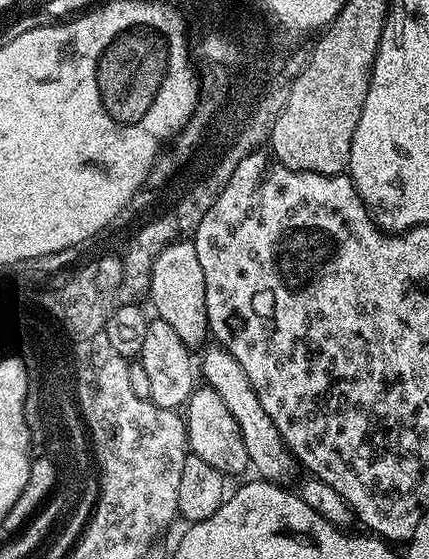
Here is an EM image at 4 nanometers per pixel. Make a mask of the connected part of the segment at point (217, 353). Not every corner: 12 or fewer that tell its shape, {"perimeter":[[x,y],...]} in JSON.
{"perimeter":[[225,347],[200,375],[236,417],[257,478],[289,484],[296,460]]}

